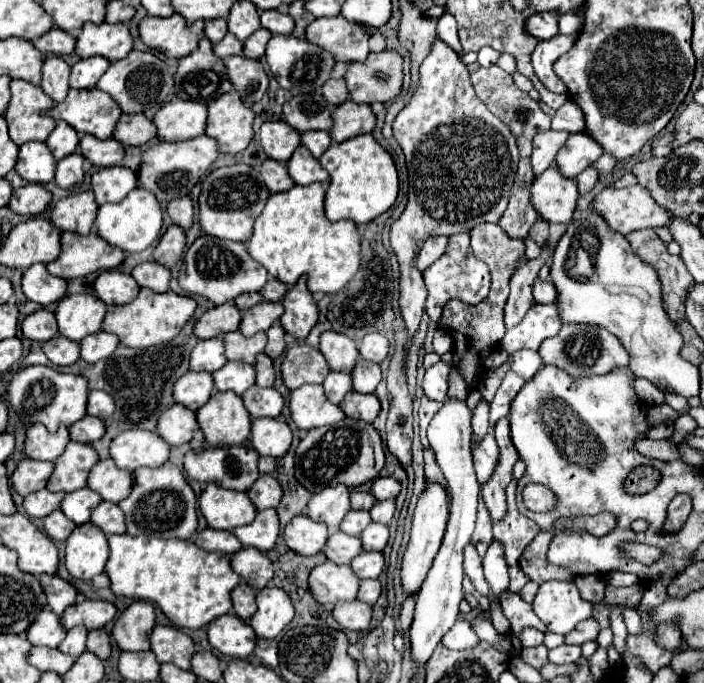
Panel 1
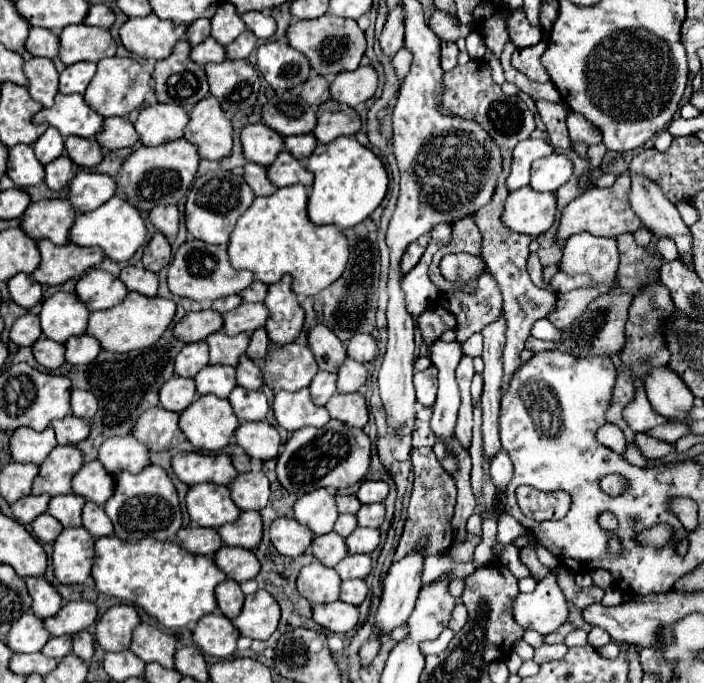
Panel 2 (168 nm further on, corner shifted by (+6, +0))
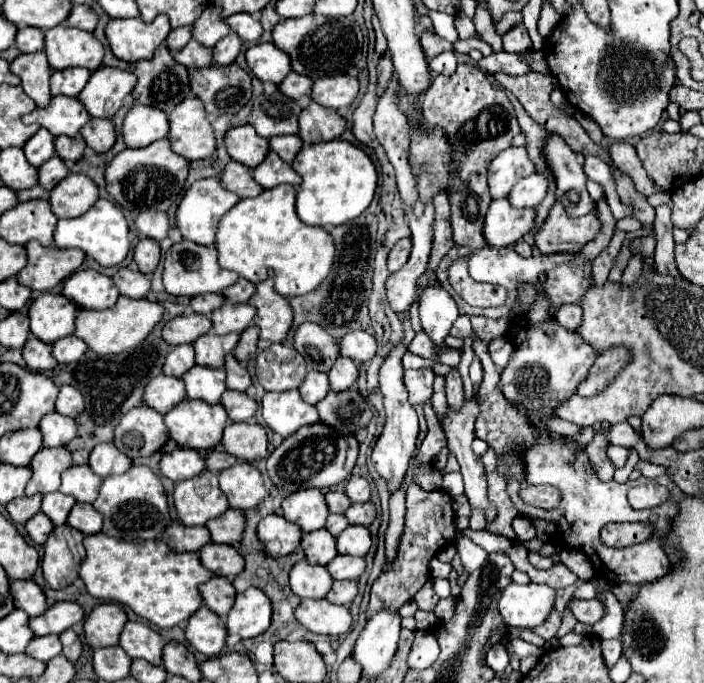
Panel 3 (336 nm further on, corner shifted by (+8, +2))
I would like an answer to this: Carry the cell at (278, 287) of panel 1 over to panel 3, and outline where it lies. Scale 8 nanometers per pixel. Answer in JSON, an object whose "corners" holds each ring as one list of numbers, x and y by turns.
{"corners":[[239,279,235,285,231,285,223,291,223,297,231,303,247,303,247,299,253,295,253,291,255,291,253,283,249,283,247,279]]}

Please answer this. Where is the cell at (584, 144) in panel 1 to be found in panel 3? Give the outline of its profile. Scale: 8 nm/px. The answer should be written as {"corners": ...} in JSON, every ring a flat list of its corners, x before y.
{"corners":[[533,173,533,175,521,179,519,183,515,183,511,193,507,195,507,199,515,209,533,209,543,201,543,197,547,193,547,183,549,181,543,175]]}

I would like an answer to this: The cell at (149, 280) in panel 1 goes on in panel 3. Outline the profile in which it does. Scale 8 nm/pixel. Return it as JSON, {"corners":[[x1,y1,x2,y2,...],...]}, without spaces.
{"corners":[[121,267,115,275,113,275,115,287,119,289,121,295,125,297,133,297,133,299,143,299,149,291,149,277,143,275,141,271,137,271,135,267]]}

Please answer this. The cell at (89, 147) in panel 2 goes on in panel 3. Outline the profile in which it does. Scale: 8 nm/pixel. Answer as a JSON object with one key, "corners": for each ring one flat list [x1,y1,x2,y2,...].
{"corners":[[77,135,77,137,55,137,55,153,63,159,63,161,79,161,81,155,85,151,85,141]]}

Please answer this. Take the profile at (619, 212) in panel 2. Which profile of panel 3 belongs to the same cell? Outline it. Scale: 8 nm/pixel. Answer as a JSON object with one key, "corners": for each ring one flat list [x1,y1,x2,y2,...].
{"corners":[[555,203,535,235,535,245,541,253,563,253,563,251,581,251,587,241,591,241,601,223,597,211,571,219,561,203]]}

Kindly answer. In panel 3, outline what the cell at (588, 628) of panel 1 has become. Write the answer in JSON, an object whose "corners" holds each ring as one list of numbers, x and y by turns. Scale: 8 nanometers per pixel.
{"corners":[[553,609,553,611,549,613,549,619,547,619,541,627,535,627,533,631,535,631,537,635,541,635,543,639,551,639,551,637,555,637,559,625,561,625,561,617,559,617,559,613]]}

